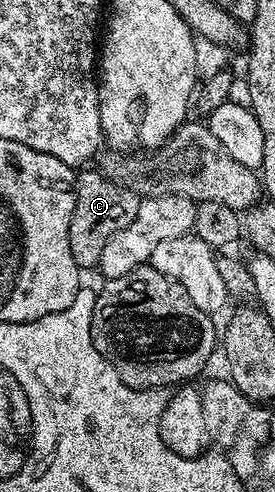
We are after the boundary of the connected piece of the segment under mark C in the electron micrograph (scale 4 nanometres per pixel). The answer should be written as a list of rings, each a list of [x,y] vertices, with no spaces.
[[[102,171],[78,173],[75,182],[75,209],[69,222],[69,250],[73,250],[73,258],[80,269],[94,269],[101,258],[101,252],[108,240],[117,229],[124,227],[133,218],[137,218],[140,195],[131,189],[111,180]]]

